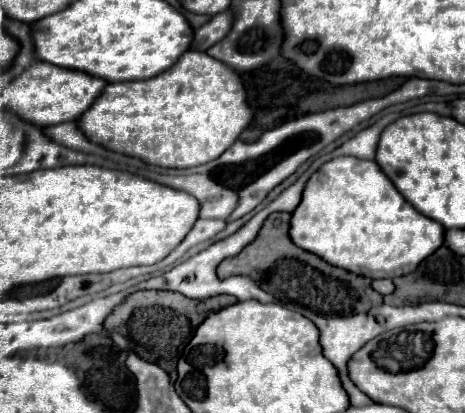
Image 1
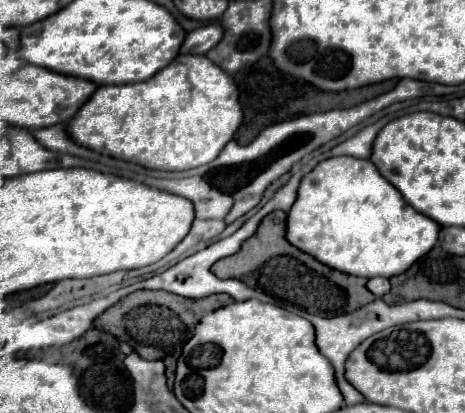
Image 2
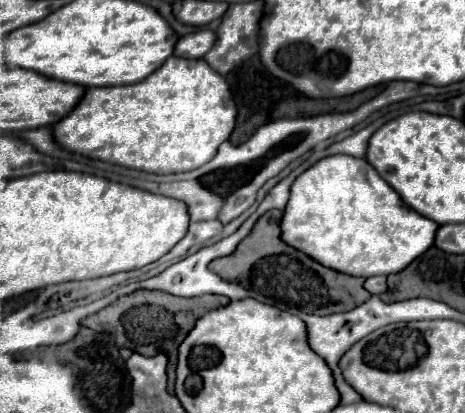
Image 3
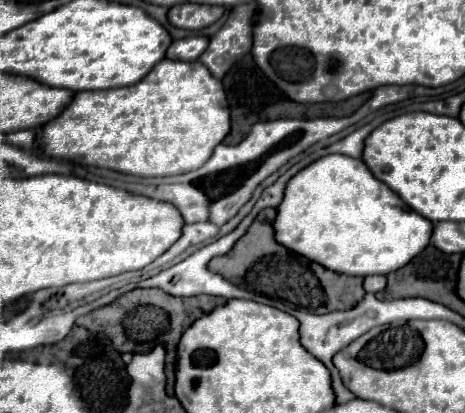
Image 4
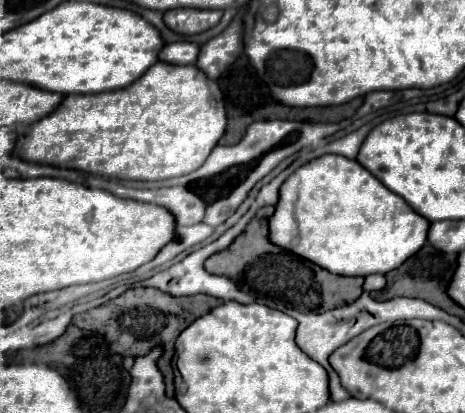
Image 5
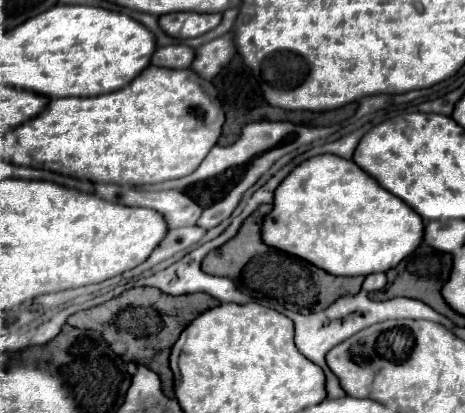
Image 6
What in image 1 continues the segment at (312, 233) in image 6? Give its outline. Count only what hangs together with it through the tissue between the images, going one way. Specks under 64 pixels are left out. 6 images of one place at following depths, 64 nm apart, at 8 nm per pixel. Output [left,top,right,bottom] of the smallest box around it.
[290,158,444,278]

